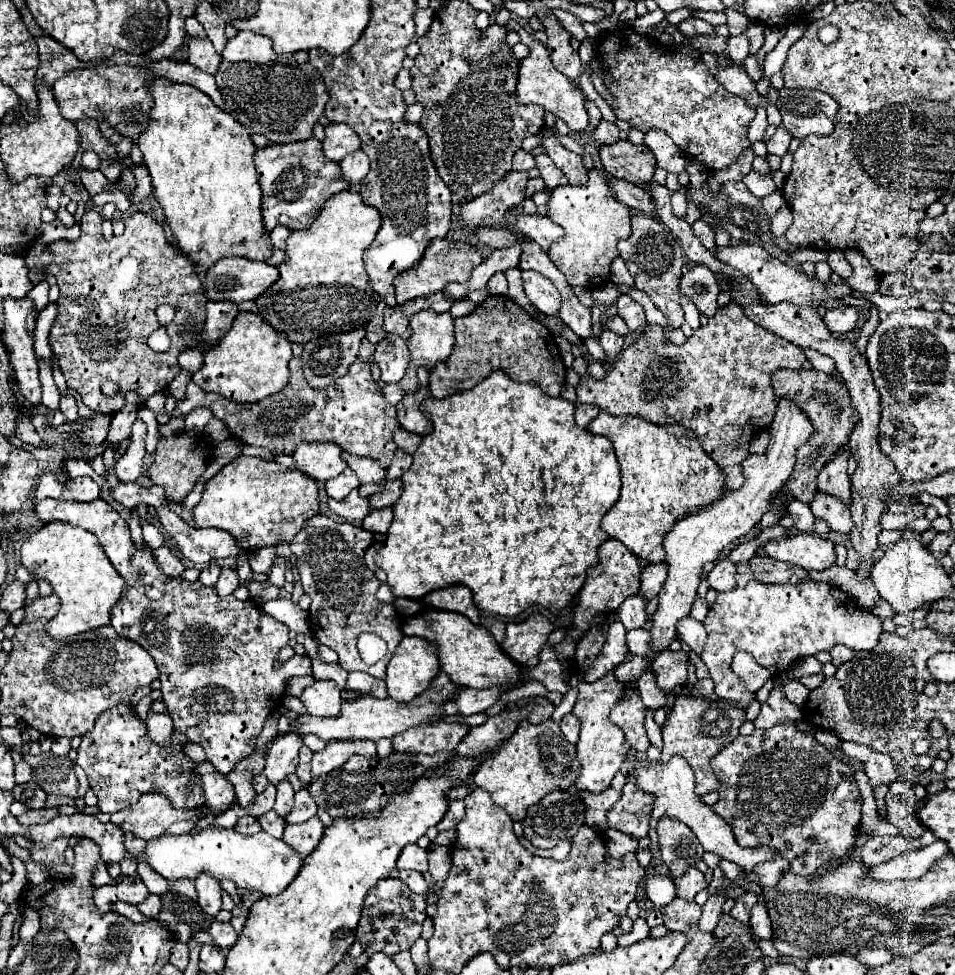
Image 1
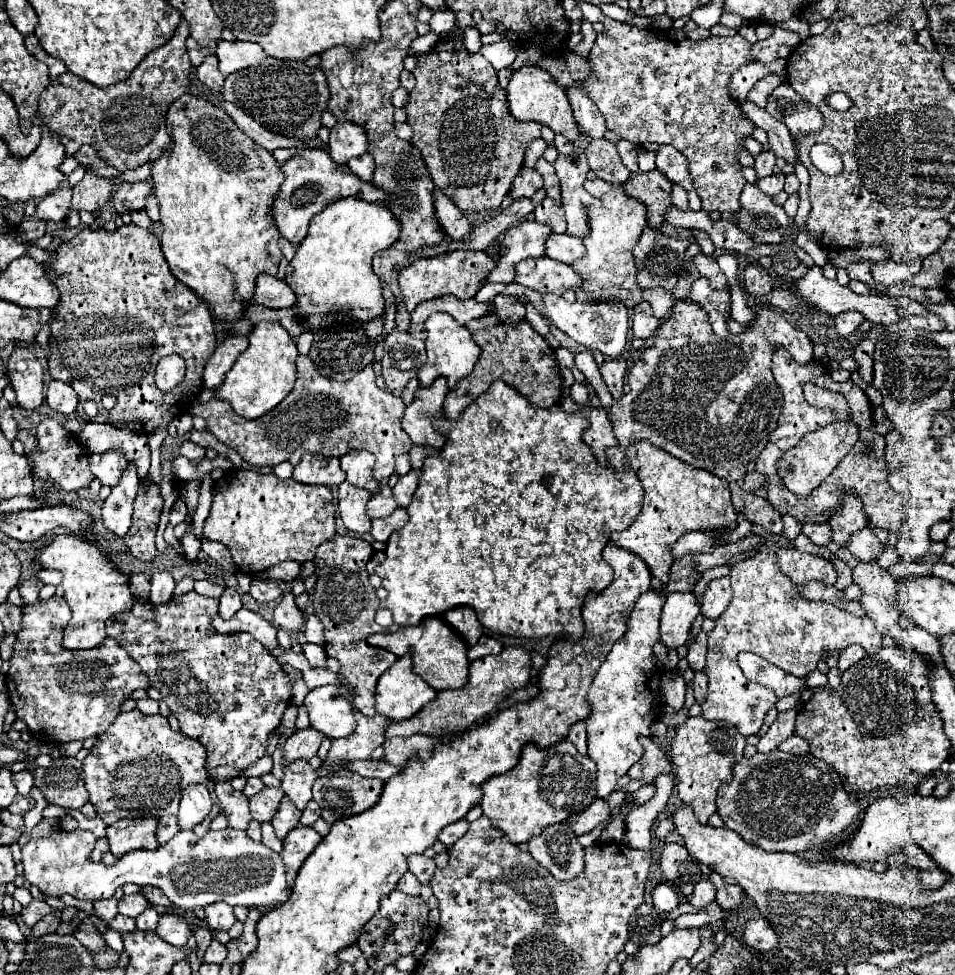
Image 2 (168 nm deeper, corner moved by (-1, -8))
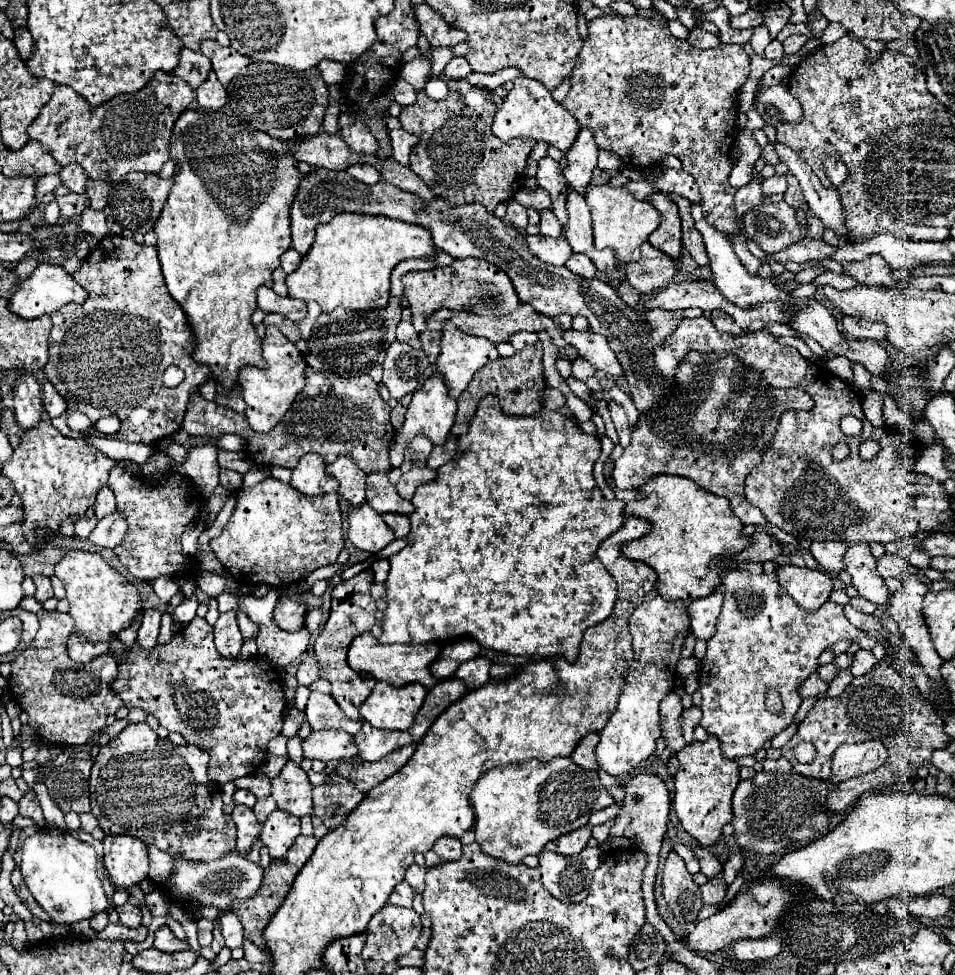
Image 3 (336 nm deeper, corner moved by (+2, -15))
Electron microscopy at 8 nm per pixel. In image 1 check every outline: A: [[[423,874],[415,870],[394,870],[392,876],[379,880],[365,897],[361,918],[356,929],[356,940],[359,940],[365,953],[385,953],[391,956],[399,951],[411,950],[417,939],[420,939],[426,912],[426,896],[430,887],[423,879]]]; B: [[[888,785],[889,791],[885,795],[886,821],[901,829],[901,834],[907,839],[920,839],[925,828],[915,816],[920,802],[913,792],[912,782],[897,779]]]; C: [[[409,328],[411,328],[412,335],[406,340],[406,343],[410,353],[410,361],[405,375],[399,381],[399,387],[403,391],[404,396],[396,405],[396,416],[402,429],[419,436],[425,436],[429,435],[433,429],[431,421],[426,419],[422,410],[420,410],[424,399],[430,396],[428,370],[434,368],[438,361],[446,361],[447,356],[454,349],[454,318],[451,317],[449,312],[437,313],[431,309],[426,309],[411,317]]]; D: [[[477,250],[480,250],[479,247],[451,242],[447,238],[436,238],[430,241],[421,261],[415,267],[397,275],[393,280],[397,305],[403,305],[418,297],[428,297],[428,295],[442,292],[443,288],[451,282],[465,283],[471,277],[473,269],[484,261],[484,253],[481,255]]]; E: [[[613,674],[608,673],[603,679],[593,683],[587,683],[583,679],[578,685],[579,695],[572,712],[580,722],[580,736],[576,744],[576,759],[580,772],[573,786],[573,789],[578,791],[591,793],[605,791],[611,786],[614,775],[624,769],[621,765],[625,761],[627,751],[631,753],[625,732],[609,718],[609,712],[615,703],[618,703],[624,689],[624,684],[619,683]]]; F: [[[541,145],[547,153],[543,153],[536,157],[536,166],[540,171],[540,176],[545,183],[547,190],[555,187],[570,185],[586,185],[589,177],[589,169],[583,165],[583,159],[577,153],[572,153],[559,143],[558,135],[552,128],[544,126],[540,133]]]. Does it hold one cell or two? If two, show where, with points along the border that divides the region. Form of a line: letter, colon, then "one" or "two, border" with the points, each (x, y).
A: two, border (391, 876), (397, 876), (414, 892), (425, 896)
B: one
C: two, border (428, 369), (420, 367), (416, 371), (419, 384), (418, 389), (415, 392), (404, 395)
D: one
E: one
F: two, border (546, 153), (564, 174), (568, 183)

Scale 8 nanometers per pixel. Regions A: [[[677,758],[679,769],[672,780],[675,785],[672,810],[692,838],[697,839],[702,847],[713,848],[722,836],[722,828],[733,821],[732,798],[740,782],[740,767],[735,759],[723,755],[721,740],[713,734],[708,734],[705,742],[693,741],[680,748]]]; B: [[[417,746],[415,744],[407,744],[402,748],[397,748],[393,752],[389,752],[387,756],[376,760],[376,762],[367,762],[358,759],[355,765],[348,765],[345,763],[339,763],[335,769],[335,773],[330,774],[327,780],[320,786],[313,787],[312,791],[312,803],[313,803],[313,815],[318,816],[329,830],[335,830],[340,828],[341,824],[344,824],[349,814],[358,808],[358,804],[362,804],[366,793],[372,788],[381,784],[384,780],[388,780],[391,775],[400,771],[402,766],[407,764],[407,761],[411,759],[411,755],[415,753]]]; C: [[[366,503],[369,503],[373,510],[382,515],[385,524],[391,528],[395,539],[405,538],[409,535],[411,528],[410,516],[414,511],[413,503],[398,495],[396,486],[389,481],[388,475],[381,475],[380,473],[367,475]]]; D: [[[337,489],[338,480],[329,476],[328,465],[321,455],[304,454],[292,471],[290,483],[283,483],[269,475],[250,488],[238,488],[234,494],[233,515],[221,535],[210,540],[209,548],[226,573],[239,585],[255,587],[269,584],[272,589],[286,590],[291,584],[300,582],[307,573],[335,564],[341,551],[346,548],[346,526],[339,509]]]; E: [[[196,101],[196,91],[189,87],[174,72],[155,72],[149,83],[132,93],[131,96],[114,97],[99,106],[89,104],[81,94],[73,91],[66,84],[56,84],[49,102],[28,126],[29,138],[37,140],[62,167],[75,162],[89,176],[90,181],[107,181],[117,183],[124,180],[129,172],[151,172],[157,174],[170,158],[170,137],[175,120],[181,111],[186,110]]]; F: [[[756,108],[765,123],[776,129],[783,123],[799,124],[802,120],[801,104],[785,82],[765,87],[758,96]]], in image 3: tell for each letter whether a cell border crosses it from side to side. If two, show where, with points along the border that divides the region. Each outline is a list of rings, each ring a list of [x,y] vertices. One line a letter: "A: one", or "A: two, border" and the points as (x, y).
A: one
B: two, border (335, 773), (338, 772), (343, 775), (365, 793)
C: two, border (381, 514), (393, 512), (409, 517)
D: two, border (290, 482), (296, 489), (310, 496), (336, 491)
E: one
F: one

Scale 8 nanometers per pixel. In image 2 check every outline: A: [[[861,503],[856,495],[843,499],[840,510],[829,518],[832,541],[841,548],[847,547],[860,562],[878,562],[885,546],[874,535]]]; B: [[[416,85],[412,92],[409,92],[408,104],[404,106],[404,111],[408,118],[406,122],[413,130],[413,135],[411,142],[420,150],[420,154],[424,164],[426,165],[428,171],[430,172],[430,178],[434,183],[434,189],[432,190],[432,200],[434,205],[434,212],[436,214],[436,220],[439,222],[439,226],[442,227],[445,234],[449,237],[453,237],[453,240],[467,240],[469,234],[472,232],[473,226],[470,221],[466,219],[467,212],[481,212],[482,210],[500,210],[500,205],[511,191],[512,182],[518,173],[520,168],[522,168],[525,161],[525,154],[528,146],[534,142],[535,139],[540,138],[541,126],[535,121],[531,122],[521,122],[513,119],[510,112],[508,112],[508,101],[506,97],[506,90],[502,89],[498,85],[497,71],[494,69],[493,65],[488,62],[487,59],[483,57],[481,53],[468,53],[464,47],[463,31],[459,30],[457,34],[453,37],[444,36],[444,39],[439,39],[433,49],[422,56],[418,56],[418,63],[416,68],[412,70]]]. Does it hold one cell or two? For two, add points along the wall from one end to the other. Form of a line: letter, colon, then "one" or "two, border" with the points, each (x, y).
A: two, border (869, 526), (861, 528), (854, 533), (848, 539), (846, 546)
B: two, border (434, 186), (437, 186), (465, 213)

